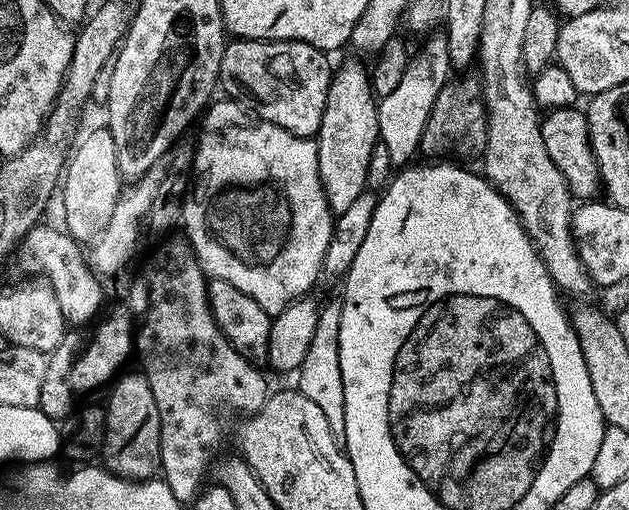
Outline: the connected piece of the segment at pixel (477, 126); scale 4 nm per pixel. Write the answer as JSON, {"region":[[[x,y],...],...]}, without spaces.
{"region":[[[461,74],[461,76],[456,80],[456,78],[450,78],[446,80],[443,90],[439,90],[439,98],[435,98],[435,106],[431,106],[431,118],[427,118],[427,126],[423,130],[423,138],[421,139],[421,147],[419,149],[420,155],[425,158],[449,158],[449,156],[454,152],[457,156],[477,156],[480,157],[485,151],[487,146],[487,114],[485,113],[485,99],[481,97],[481,82],[476,75],[465,76],[469,74]]]}

